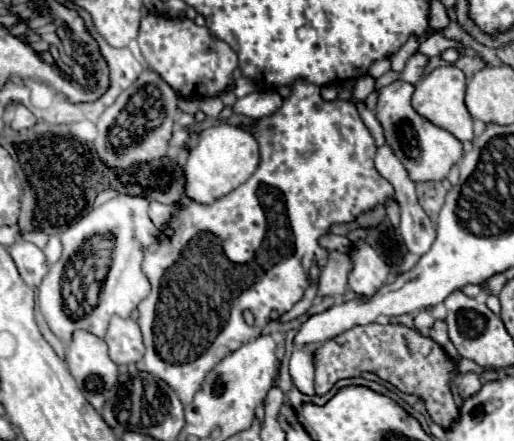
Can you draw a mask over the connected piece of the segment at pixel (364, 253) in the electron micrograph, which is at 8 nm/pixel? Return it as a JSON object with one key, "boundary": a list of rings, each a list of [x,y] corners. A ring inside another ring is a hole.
{"boundary":[[[366,242],[356,244],[356,248],[352,250],[352,260],[354,260],[354,270],[350,272],[348,278],[350,290],[370,298],[372,294],[376,294],[376,290],[380,290],[380,286],[386,284],[390,268]]]}

